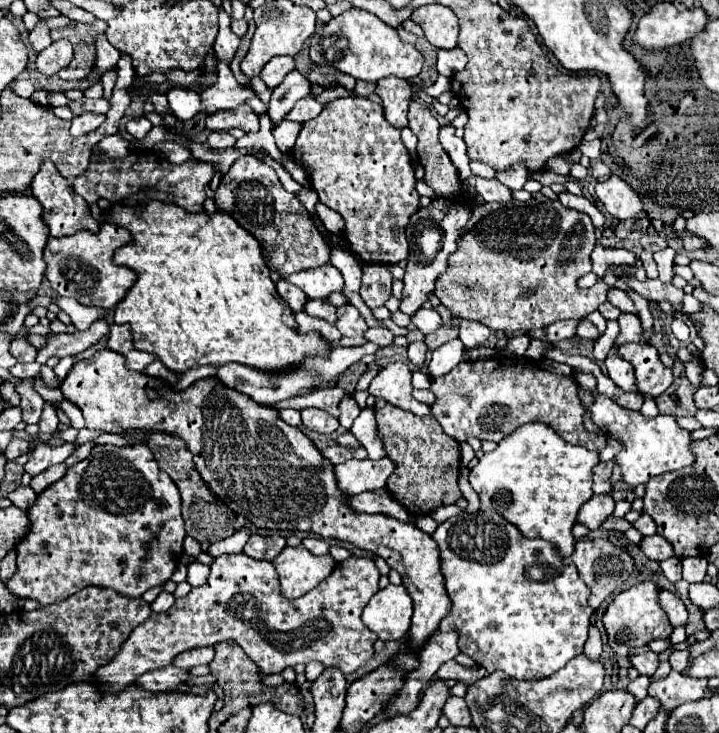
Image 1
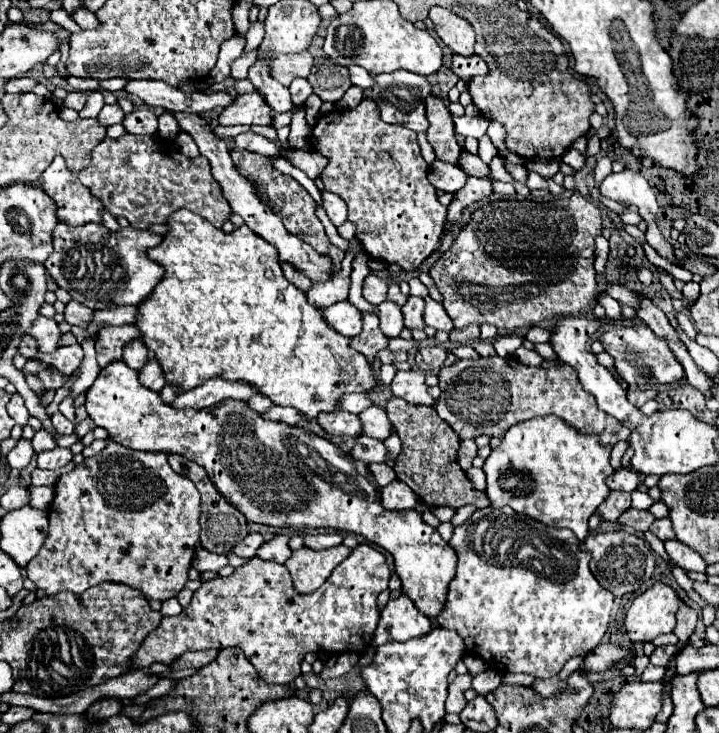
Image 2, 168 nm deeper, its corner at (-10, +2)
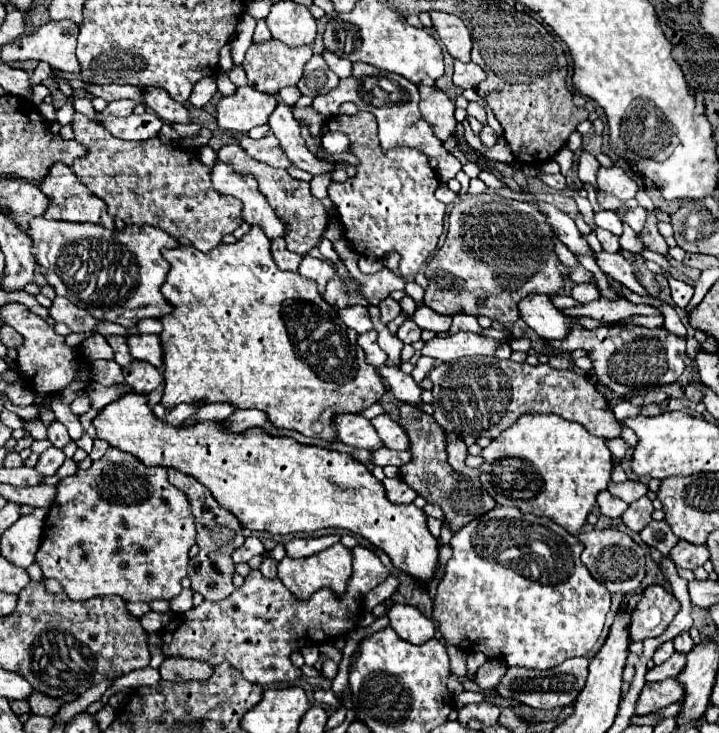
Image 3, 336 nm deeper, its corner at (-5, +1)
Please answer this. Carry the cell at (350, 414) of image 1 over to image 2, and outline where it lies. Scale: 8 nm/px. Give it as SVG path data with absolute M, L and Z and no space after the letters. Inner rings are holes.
M370 405L358 417L362 421L362 435L374 437L374 439L386 439L392 433L392 425L386 417L386 411L380 407Z

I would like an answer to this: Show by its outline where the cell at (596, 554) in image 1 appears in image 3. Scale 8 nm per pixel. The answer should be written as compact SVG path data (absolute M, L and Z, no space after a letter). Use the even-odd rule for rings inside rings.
M607 528L607 530L581 532L577 538L585 546L581 560L597 582L605 584L605 588L609 592L633 594L637 590L637 586L641 584L641 580L645 576L645 552L637 542L631 540L631 536L627 536L621 530Z

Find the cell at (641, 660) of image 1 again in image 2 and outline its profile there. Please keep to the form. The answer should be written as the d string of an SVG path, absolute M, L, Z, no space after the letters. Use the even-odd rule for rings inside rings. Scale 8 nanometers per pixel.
M662 645L662 647L656 647L654 653L650 655L650 661L652 665L660 665L660 667L666 667L668 661L672 659L672 655L678 653L678 647L676 645Z

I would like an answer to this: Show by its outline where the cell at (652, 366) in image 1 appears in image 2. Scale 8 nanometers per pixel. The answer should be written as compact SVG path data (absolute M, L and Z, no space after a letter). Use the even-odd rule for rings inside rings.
M622 327L622 329L610 329L602 337L602 343L606 351L614 357L616 373L628 383L638 387L648 385L670 385L684 377L682 365L676 361L672 351L668 349L666 341L656 337L648 327Z

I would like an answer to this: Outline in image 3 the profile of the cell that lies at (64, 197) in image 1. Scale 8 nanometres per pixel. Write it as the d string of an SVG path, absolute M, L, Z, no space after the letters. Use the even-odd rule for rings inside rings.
M57 162L51 166L49 174L43 178L41 182L41 190L45 192L45 196L49 198L49 208L45 210L45 218L47 220L67 220L67 222L93 222L93 224L101 224L105 228L115 228L115 220L113 216L107 214L107 206L101 198L97 198L93 192L89 192L89 188L85 184L81 184L75 176L75 172L63 164Z

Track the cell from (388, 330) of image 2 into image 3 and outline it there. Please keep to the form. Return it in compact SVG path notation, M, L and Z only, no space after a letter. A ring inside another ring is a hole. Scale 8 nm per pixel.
M385 298L381 304L379 304L379 310L381 310L381 322L383 324L389 324L393 318L397 318L401 314L401 306L399 302L395 302L393 298Z

